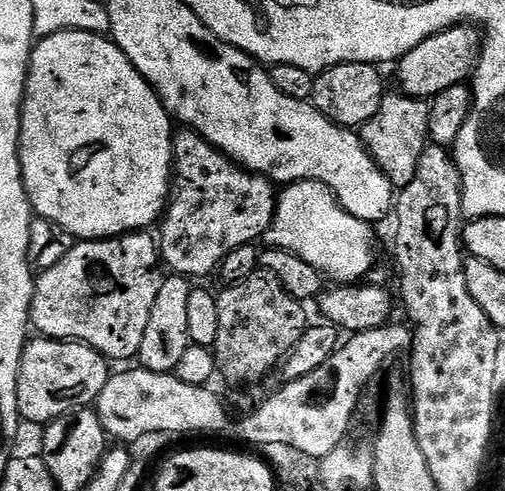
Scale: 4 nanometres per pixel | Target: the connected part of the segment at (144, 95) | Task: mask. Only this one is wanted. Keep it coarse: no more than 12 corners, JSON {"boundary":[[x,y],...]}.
{"boundary":[[106,35],[29,57],[21,179],[77,240],[165,212],[174,119]]}

